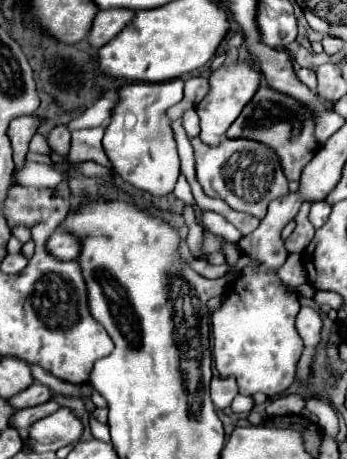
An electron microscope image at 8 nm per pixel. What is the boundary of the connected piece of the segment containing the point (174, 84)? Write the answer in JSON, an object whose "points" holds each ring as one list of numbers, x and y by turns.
{"points":[[174,78,158,84,126,84,120,90,118,106,106,126,104,152,112,162,112,170,132,186,150,192,152,196,168,196,180,174,180,160,176,154,176,142,166,118,166,110,178,104,184,96,184,80]]}

